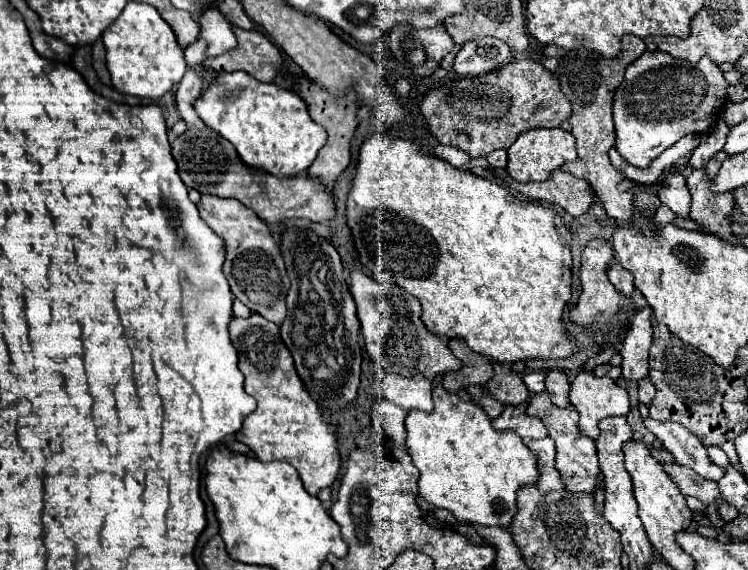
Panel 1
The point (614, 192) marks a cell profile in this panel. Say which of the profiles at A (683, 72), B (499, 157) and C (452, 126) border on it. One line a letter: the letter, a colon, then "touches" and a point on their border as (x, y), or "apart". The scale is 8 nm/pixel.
A: touches (613, 97)
B: apart
C: touches (564, 95)

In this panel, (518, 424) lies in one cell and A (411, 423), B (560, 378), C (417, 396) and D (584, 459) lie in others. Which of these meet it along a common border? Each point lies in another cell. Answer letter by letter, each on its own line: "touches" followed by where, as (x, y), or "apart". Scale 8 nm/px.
A: touches (506, 430)
B: apart
C: apart
D: touches (538, 418)

